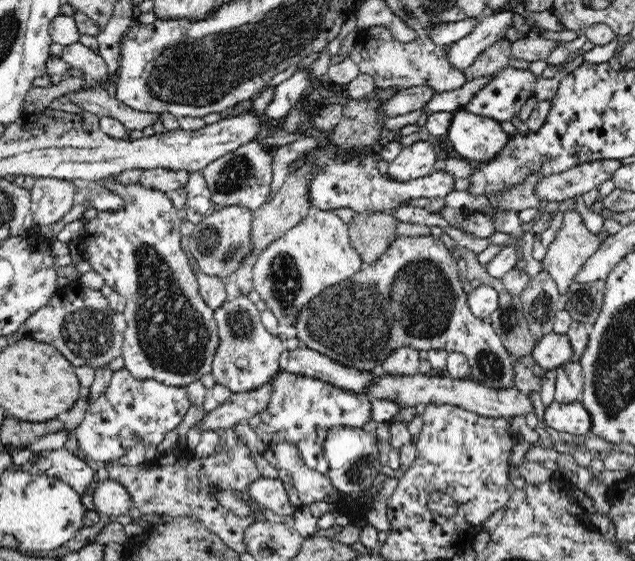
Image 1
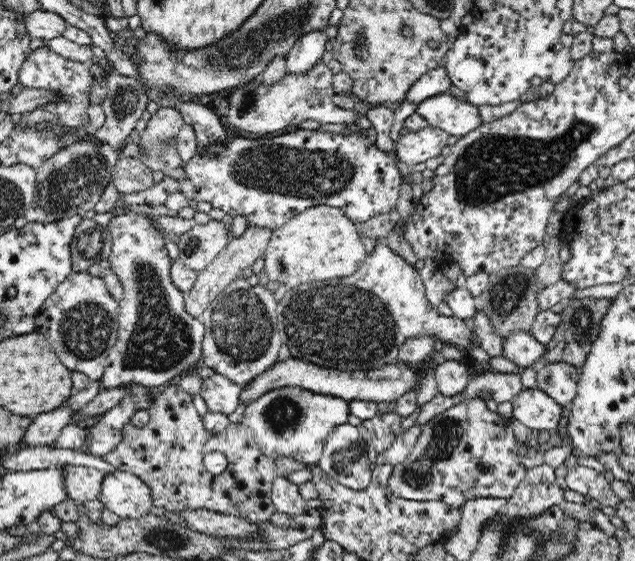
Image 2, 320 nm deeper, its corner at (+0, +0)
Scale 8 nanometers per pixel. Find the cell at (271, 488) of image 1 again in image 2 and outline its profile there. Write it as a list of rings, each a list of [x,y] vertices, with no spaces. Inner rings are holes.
[[[281,474],[273,480],[271,501],[276,512],[284,512],[288,516],[302,514],[307,508],[306,499],[300,494],[298,485]]]

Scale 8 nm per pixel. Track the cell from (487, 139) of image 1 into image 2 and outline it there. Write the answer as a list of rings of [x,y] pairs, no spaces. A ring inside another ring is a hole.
[[[450,92],[436,94],[416,103],[416,113],[426,119],[430,126],[444,129],[444,132],[458,138],[483,122],[476,105],[456,98]]]

